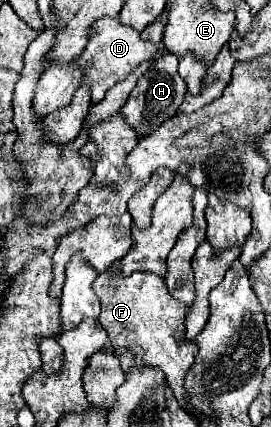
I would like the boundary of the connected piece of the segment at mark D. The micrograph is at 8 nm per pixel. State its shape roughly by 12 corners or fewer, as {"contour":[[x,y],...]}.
{"contour":[[103,17],[77,59],[81,85],[99,103],[155,43]]}

